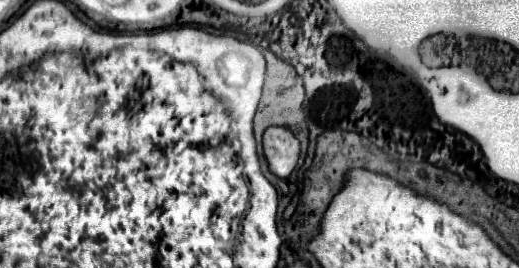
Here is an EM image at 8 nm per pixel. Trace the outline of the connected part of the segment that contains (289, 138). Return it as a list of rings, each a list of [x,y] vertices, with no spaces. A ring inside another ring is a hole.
[[[269,127],[263,135],[263,151],[277,177],[289,177],[301,155],[299,139],[287,127]]]

